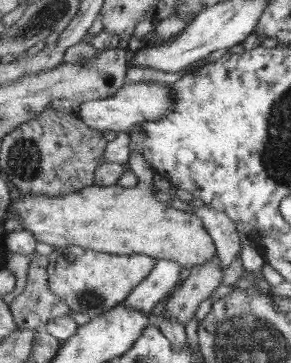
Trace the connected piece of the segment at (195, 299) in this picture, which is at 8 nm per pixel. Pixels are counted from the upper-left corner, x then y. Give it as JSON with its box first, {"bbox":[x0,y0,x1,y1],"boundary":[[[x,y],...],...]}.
{"bbox":[165,257,224,325],"boundary":[[[212,257],[204,265],[191,268],[190,275],[178,285],[171,294],[165,307],[165,317],[168,320],[180,321],[187,325],[194,320],[194,315],[202,301],[206,301],[222,283],[224,266],[220,265],[218,257]]]}

